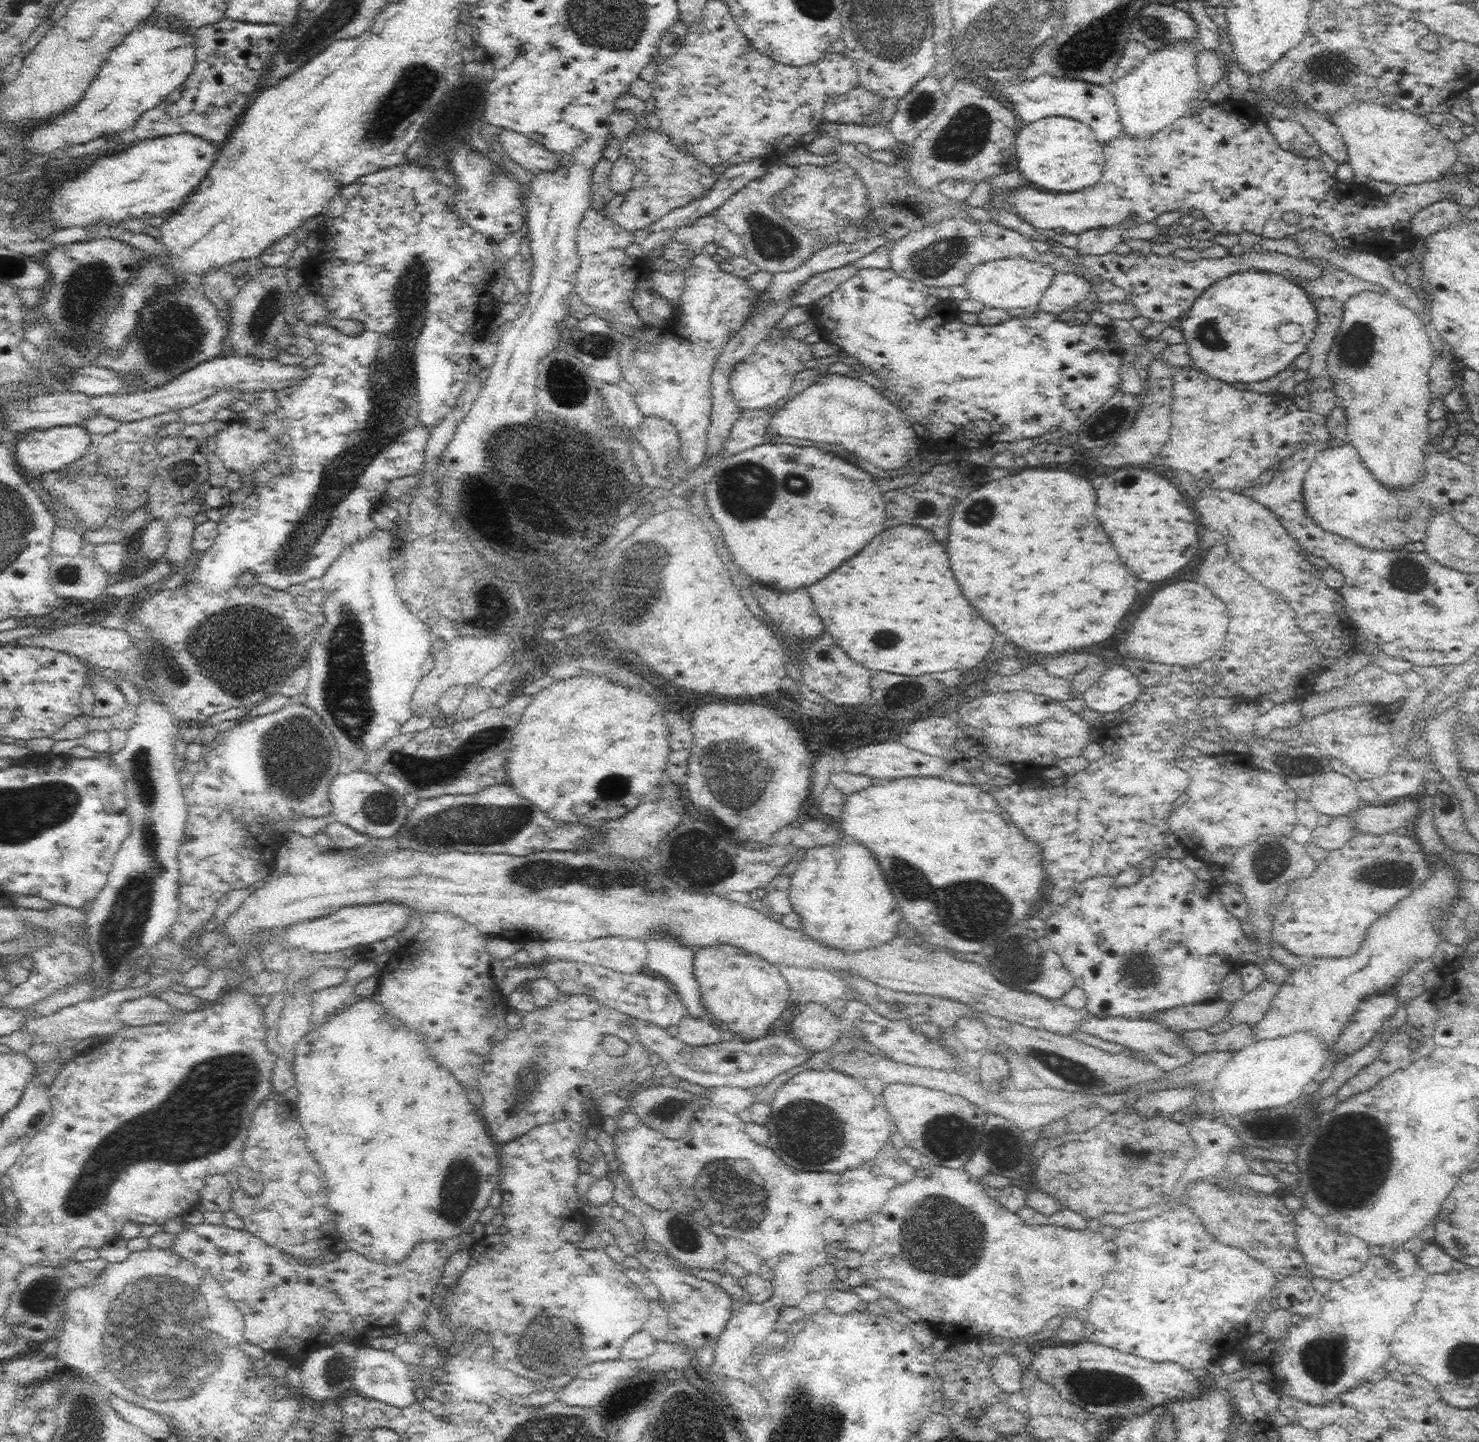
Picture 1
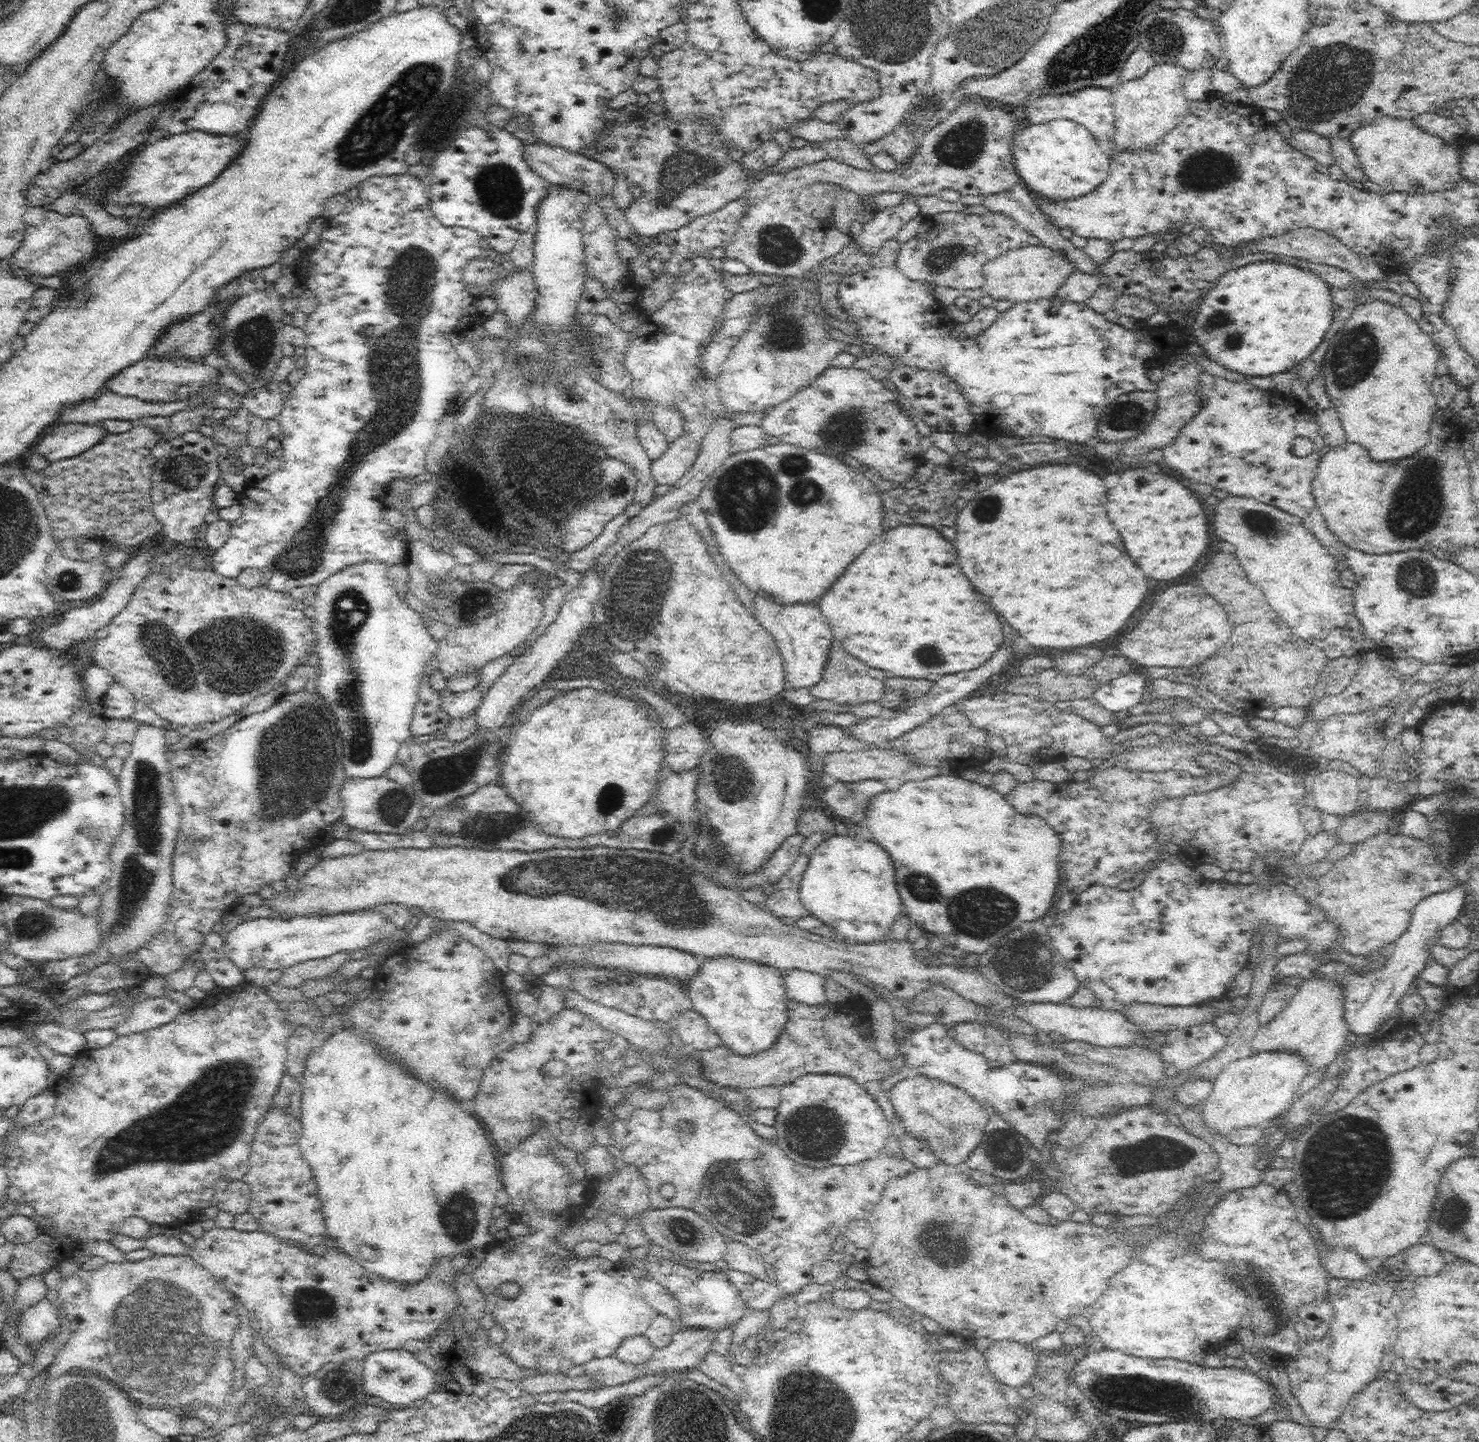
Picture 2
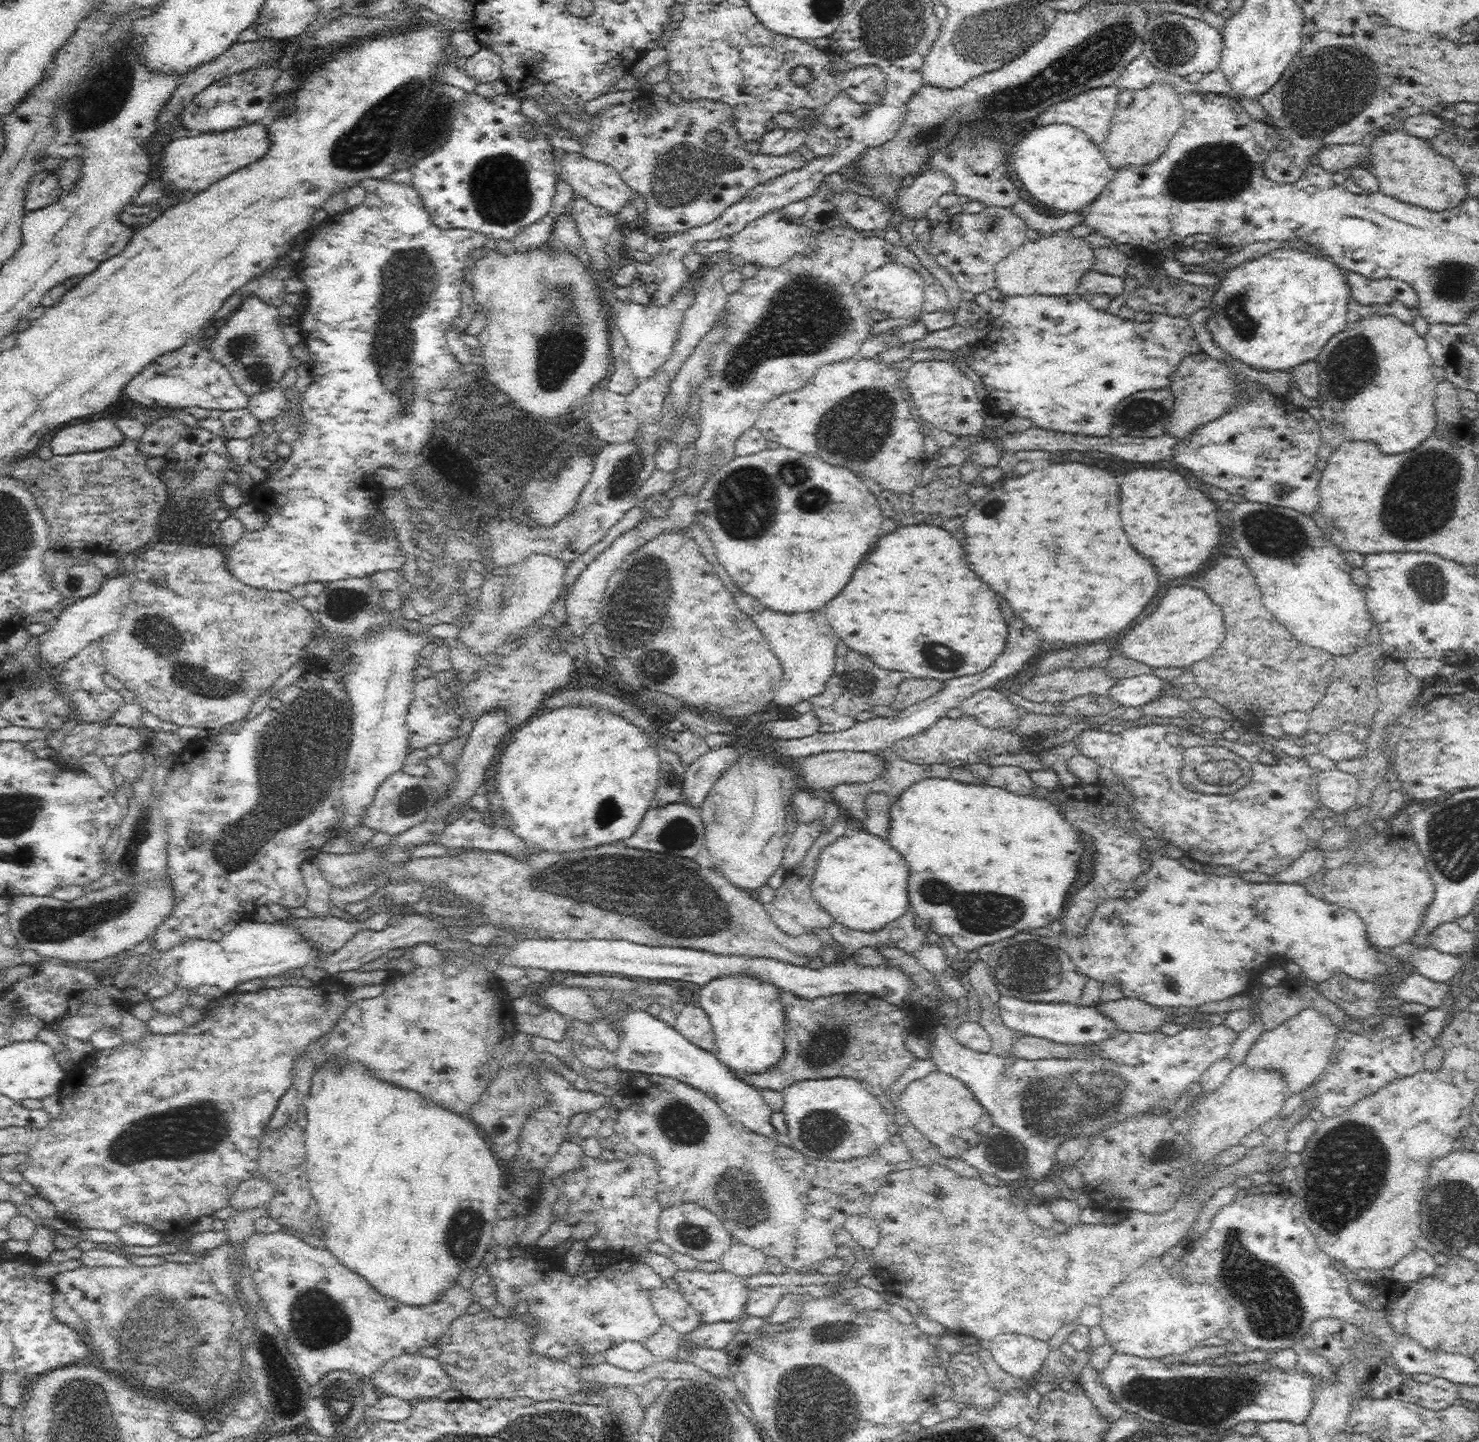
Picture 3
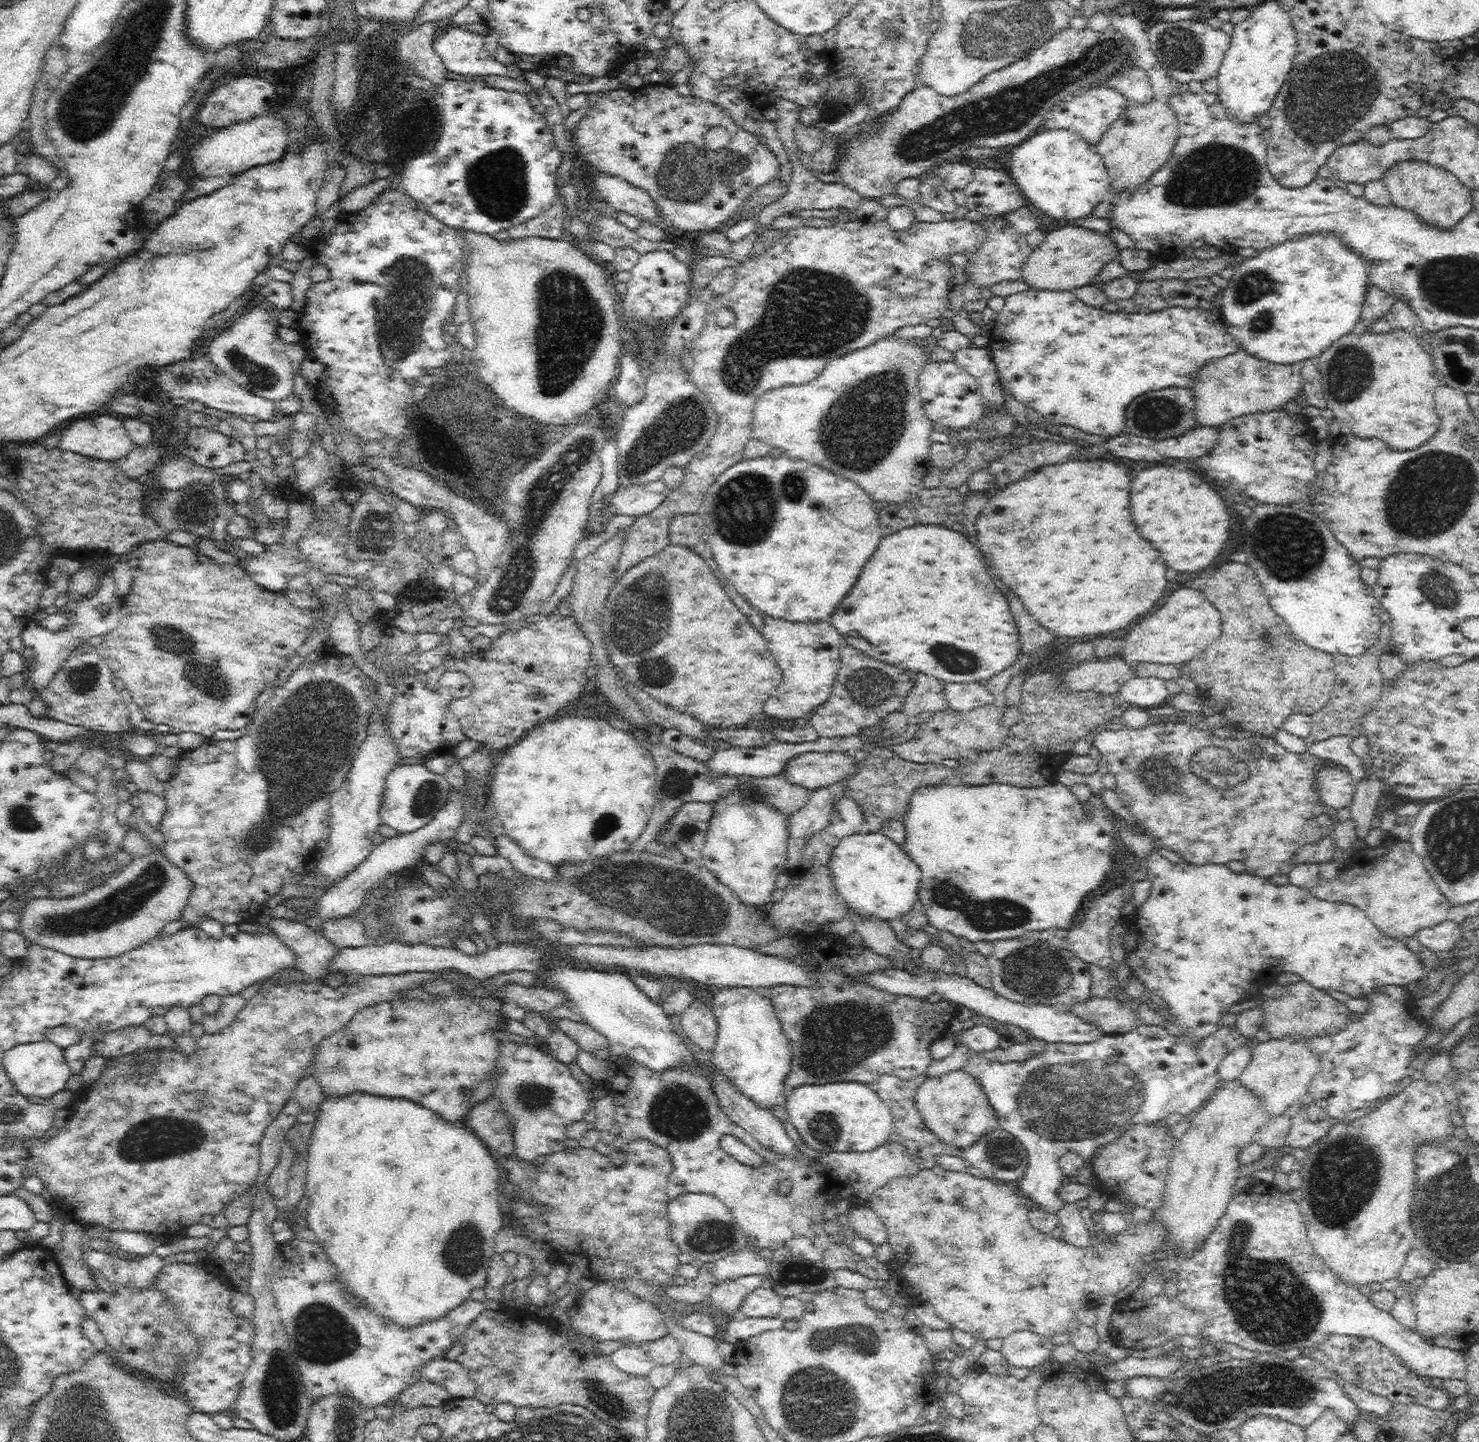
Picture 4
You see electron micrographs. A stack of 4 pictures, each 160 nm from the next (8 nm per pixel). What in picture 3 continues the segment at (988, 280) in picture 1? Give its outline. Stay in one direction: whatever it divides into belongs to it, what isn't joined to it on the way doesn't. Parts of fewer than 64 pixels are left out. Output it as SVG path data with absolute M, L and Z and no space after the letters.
M1068 231L1052 236L1040 236L1036 241L1026 241L1016 250L1006 254L994 264L994 288L1004 297L1042 295L1057 297L1072 293L1080 276L1090 270L1094 253L1082 237L1074 237Z

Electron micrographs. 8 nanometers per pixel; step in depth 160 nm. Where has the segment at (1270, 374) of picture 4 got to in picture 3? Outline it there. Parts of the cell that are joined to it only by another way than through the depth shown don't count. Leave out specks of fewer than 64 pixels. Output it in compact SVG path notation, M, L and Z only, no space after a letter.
M1203 350L1186 354L1170 376L1169 393L1173 399L1173 408L1169 412L1169 420L1162 428L1162 434L1178 440L1190 434L1196 426L1216 419L1229 403L1233 402L1233 379L1238 378L1230 366L1217 361Z

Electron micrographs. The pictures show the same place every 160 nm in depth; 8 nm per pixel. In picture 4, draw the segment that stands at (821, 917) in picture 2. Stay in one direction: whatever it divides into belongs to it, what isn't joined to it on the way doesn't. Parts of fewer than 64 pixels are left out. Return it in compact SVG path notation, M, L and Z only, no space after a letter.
M864 830L843 838L832 850L827 870L829 885L832 886L841 906L845 906L845 916L850 916L856 922L890 922L900 919L917 901L916 890L921 878L918 866L902 852L901 845L884 836L879 830Z

